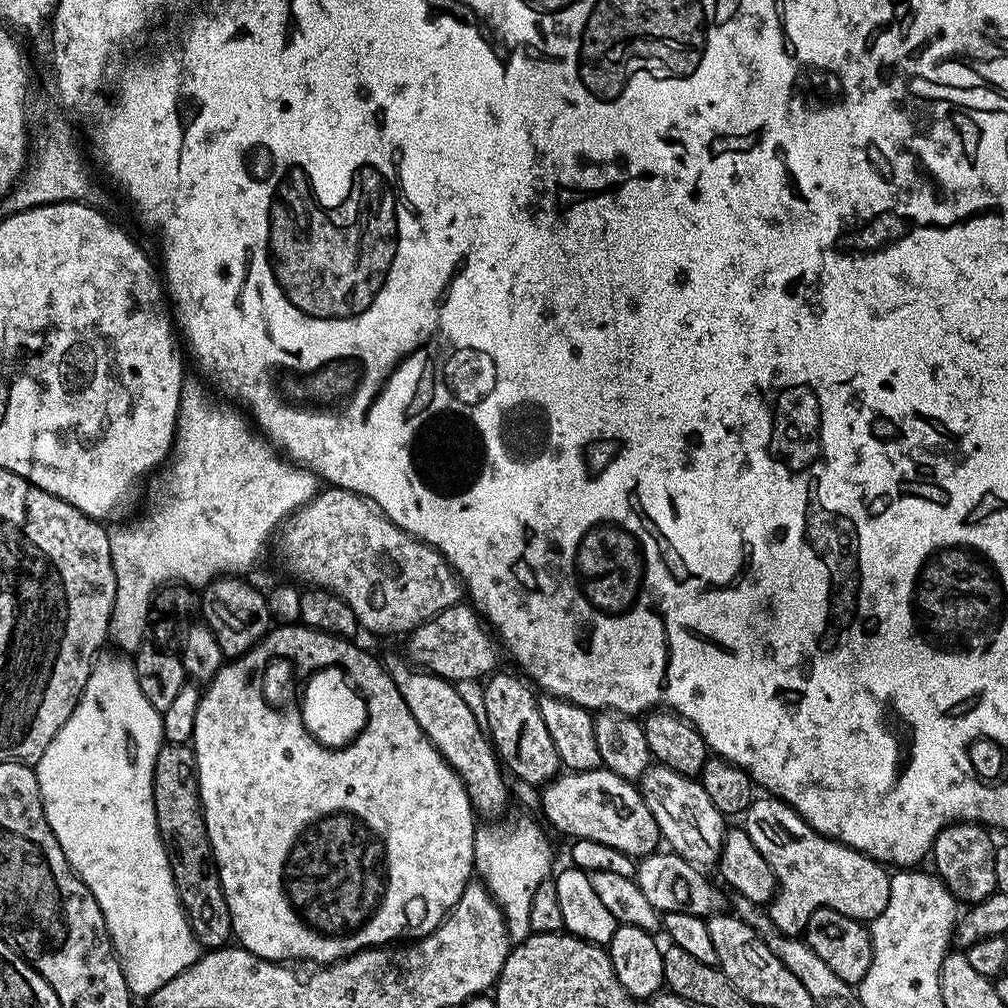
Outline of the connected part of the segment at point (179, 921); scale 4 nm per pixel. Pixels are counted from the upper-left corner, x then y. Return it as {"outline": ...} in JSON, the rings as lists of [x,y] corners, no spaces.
{"outline":[[[101,651],[98,659],[93,663],[92,673],[86,682],[84,693],[76,703],[72,717],[60,727],[58,734],[54,734],[54,738],[50,742],[50,746],[46,746],[42,758],[35,761],[34,771],[38,778],[40,797],[44,803],[46,822],[50,826],[54,838],[58,838],[58,846],[62,846],[70,866],[79,876],[80,881],[90,890],[90,894],[94,894],[94,898],[106,918],[108,933],[112,936],[113,949],[120,958],[124,975],[128,978],[129,993],[133,997],[144,996],[144,998],[148,998],[151,997],[154,990],[158,990],[158,986],[162,986],[170,978],[174,978],[182,970],[189,968],[196,961],[197,956],[201,955],[202,949],[194,938],[188,919],[184,917],[184,907],[180,904],[180,899],[176,893],[176,883],[172,877],[168,855],[163,842],[160,841],[160,831],[156,825],[152,779],[154,778],[154,762],[158,758],[158,750],[161,744],[165,743],[164,717],[154,706],[150,706],[150,702],[146,702],[146,698],[142,694],[142,686],[138,686],[135,663],[131,659],[125,658],[119,651],[108,651]]]}

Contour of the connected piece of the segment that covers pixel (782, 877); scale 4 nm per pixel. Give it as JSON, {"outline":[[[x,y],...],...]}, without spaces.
{"outline":[[[764,794],[753,799],[752,805],[742,817],[742,827],[750,842],[758,846],[758,854],[766,858],[770,866],[778,891],[773,895],[766,911],[772,919],[772,925],[780,933],[787,936],[800,936],[804,931],[810,914],[819,908],[833,908],[838,914],[846,914],[850,918],[861,922],[871,922],[886,910],[886,902],[890,902],[890,882],[892,877],[889,869],[878,860],[871,860],[865,852],[859,852],[849,846],[831,840],[829,836],[823,836],[815,832],[805,820],[783,800]]]}

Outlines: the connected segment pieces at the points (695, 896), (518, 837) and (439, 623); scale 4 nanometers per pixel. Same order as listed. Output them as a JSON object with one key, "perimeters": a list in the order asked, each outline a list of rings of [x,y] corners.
{"perimeters":[[[[657,850],[637,863],[634,879],[642,894],[646,894],[650,906],[654,906],[657,912],[681,912],[707,918],[723,909],[720,907],[724,904],[724,896],[700,872],[703,871],[697,865],[683,860],[675,852]]],[[[505,815],[495,822],[481,823],[476,830],[472,863],[479,883],[487,888],[502,910],[508,938],[513,945],[520,944],[526,937],[533,935],[530,901],[534,899],[534,890],[538,890],[539,884],[549,879],[554,872],[552,844],[548,841],[547,834],[531,820],[531,815],[521,815]]],[[[457,602],[437,616],[412,629],[408,640],[407,659],[417,669],[432,672],[441,680],[480,680],[497,671],[498,640],[479,612],[468,602]]]]}

